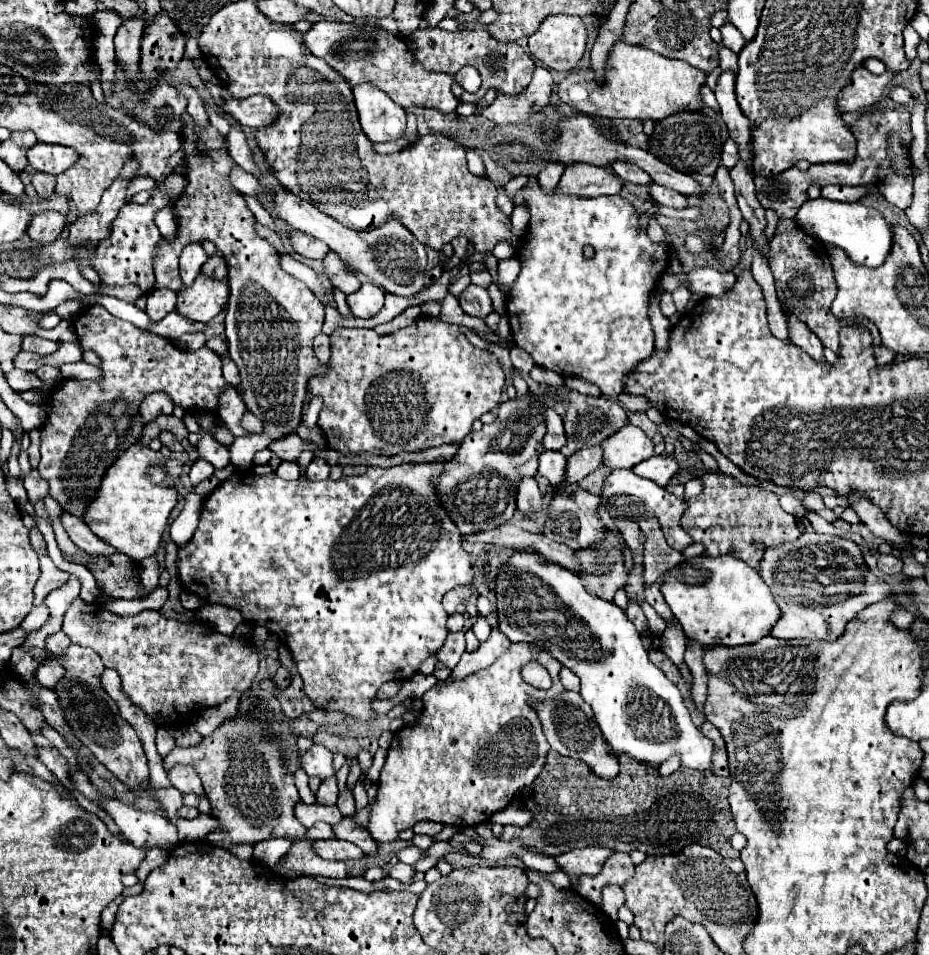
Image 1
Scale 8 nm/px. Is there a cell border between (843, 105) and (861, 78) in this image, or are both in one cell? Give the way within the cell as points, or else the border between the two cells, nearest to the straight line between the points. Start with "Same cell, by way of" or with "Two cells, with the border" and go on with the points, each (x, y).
Same cell, by way of (857, 94)

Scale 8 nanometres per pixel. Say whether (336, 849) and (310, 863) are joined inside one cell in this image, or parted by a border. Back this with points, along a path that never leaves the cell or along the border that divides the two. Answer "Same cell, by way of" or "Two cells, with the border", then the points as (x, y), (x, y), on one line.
Two cells, with the border (313, 841), (313, 849), (315, 849), (315, 853), (318, 854), (320, 858), (333, 861), (345, 861)

